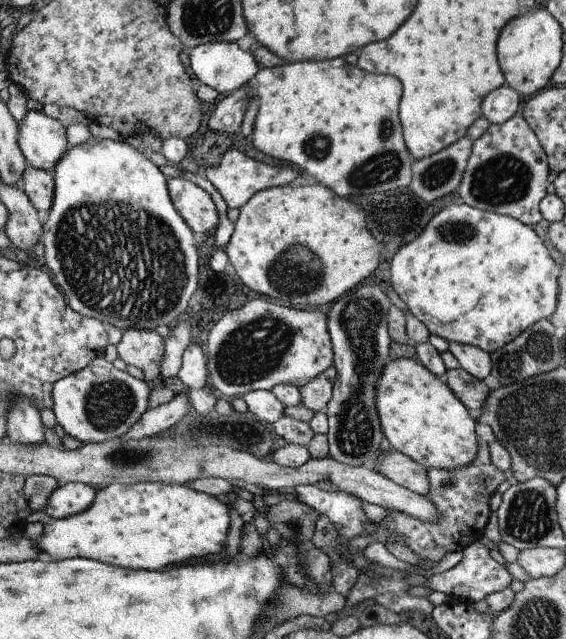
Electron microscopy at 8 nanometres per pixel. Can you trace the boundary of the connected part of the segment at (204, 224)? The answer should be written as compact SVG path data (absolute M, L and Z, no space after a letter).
M169 179L173 205L198 236L213 236L219 225L219 213L211 201L208 190L197 187L187 179Z

